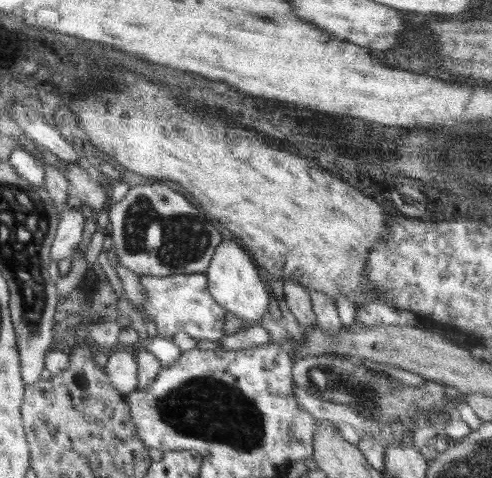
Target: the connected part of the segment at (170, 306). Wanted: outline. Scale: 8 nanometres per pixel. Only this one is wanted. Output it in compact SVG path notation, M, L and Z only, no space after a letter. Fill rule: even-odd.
M185 273L164 277L140 276L141 286L147 291L147 302L139 310L153 322L152 332L171 338L179 330L191 338L219 341L223 338L225 315L223 305L211 296L205 273Z

